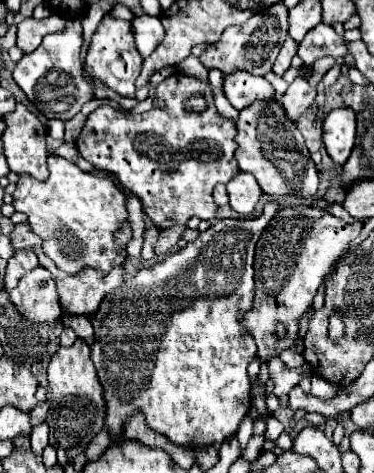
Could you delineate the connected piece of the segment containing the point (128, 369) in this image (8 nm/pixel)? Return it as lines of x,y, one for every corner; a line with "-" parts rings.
267,203
265,211
261,217
257,219
221,219
217,225
209,227
207,231
199,233
199,237
191,243
187,243
185,249
179,249
173,255
167,255
163,261
155,263
151,269
141,269
133,279
123,281
113,293
109,293
99,311
93,315
93,327
95,327
95,343
91,345
91,361
95,363
97,369
97,377
103,385
103,397
105,397
105,429
111,435
111,441
121,441
123,437
123,427
125,423
137,413
141,411
145,415
145,423
147,427
151,427
153,431
165,435
171,443
175,445
185,445
185,447
205,447
205,445
213,445
213,443
223,443
225,439
233,437
239,429
239,423
243,421
243,417
247,415
249,407
251,407
251,383
247,377
247,367
249,363
255,359
257,353
257,345
253,335
247,331
247,327
241,323
243,313
247,313
253,305
253,297
255,297
255,281
253,281
253,257
255,257
255,243
261,235
261,231
267,227
267,223
275,217
277,213
277,205
275,203

